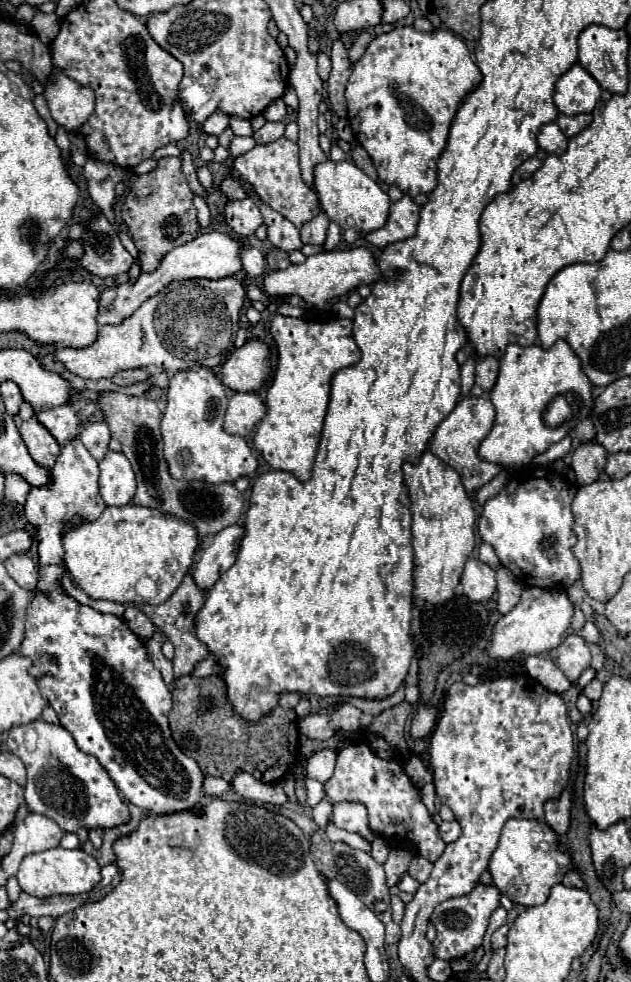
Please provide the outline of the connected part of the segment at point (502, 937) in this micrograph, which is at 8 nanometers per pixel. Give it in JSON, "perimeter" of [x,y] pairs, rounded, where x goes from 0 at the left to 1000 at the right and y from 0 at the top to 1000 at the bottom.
{"perimeter":[[[794,942],[794,944],[781,950],[781,954],[778,954],[778,964],[781,964],[781,968],[803,962],[803,948],[807,948],[807,944],[803,944],[803,942]]]}

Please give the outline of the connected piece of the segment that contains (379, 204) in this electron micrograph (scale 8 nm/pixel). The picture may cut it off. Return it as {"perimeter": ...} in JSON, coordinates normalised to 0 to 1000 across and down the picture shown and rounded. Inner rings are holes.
{"perimeter":[[[521,162],[515,166],[506,166],[496,172],[496,180],[499,180],[496,192],[502,197],[509,213],[540,233],[553,233],[553,237],[563,237],[563,239],[575,241],[575,239],[582,239],[582,237],[610,229],[613,219],[616,219],[616,211],[620,211],[620,203],[566,168],[559,168],[553,164],[531,166],[531,164]]]}

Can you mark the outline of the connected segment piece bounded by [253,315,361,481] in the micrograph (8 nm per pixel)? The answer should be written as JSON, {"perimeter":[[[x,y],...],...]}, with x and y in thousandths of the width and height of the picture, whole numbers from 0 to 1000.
{"perimeter":[[[436,321],[429,327],[429,343],[439,349],[442,368],[420,404],[423,423],[407,433],[401,453],[433,478],[458,480],[474,490],[487,490],[496,480],[521,410],[521,386],[531,378],[566,370],[572,357],[559,347],[556,325],[547,323],[499,327]]]}

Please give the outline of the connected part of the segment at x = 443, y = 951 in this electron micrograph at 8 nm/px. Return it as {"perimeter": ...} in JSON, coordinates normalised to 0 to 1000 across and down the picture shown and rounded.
{"perimeter":[[[759,899],[746,909],[696,920],[683,932],[683,940],[693,946],[693,954],[686,958],[689,975],[702,977],[702,979],[715,979],[715,977],[724,977],[727,973],[753,968],[765,960],[775,932],[794,922],[791,913],[794,913],[794,909],[784,901],[762,901]]]}

